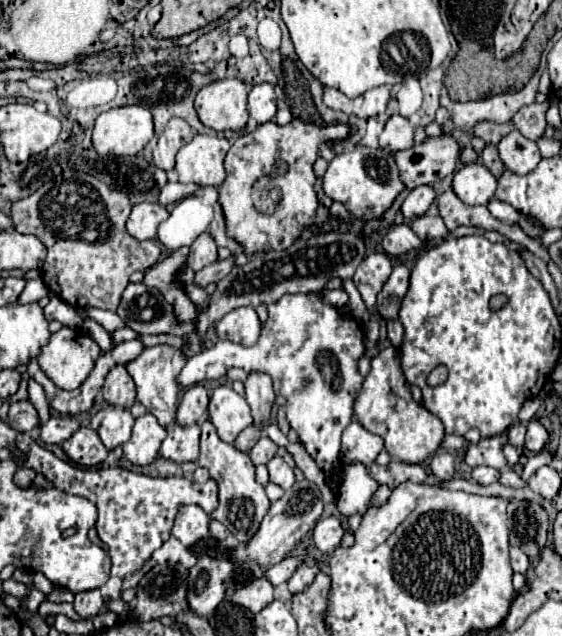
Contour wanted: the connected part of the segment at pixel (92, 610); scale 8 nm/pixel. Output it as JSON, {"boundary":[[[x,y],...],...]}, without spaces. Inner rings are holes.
{"boundary":[[[98,588],[86,590],[86,592],[78,592],[76,598],[74,598],[74,610],[78,612],[80,618],[92,618],[102,608],[104,608],[104,598],[102,598]]]}

